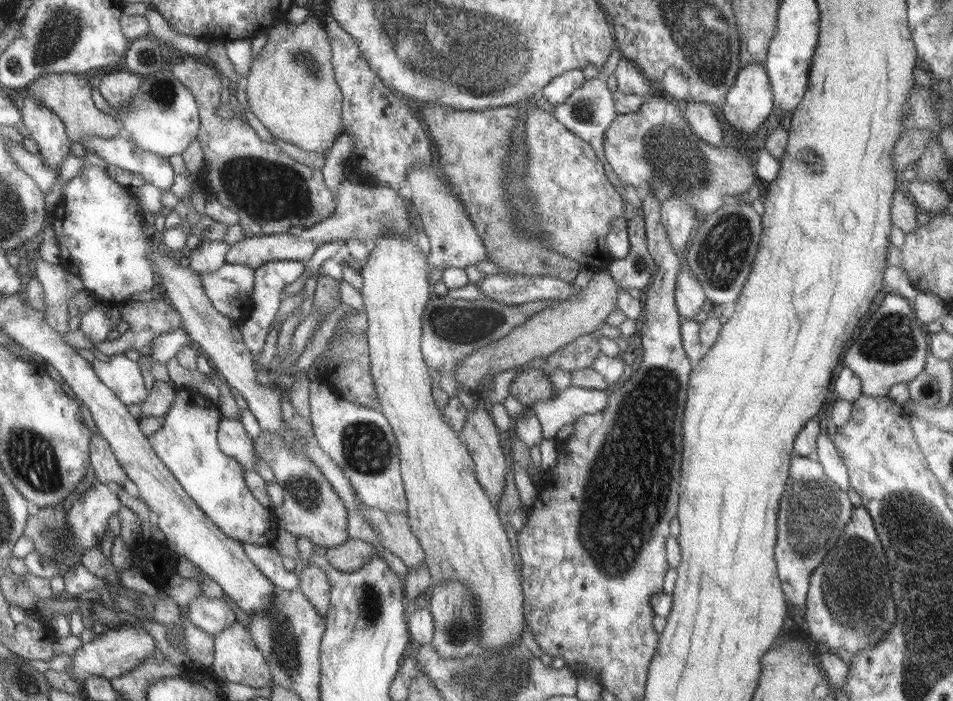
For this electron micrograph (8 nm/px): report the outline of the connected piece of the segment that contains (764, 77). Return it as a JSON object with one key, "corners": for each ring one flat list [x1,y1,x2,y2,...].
{"corners":[[753,60,750,64,743,66,737,83,733,85,722,107,722,116,726,124,730,124,734,130,737,130,743,139,749,139,749,134,756,134,774,108,772,104,773,86,770,85,769,74,764,72,764,66,760,66,760,63,762,62]]}

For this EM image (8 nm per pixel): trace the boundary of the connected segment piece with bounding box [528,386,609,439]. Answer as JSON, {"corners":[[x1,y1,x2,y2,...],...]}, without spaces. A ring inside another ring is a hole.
{"corners":[[574,386,558,391,557,396,528,406,540,421,543,439,556,439,558,431,583,415,594,415,609,406,607,391]]}

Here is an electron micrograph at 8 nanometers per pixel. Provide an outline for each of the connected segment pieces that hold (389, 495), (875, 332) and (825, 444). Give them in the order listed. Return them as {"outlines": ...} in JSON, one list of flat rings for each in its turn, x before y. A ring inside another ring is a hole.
{"outlines":[[[320,381,310,383,309,404,309,419,320,448,340,466,360,502,384,512,406,513,409,502,401,475,400,449,385,413,343,399]],[[888,291,871,312,870,320,860,330,860,338,846,350,844,364,861,380,861,391,871,397,888,397,891,386,914,380,924,370,928,342,922,332,923,324,916,320,912,302]],[[825,431,818,435,816,439,817,457,816,460,821,462,822,468,830,476,839,488,850,490,852,481,849,476,848,466,844,466,844,458,838,456,837,446,832,444,833,440,828,438]]]}

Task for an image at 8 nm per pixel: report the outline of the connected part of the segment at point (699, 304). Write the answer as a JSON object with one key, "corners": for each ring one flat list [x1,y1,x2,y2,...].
{"corners":[[682,262,677,278,677,305,683,320,694,318,700,309,709,306,704,289]]}

